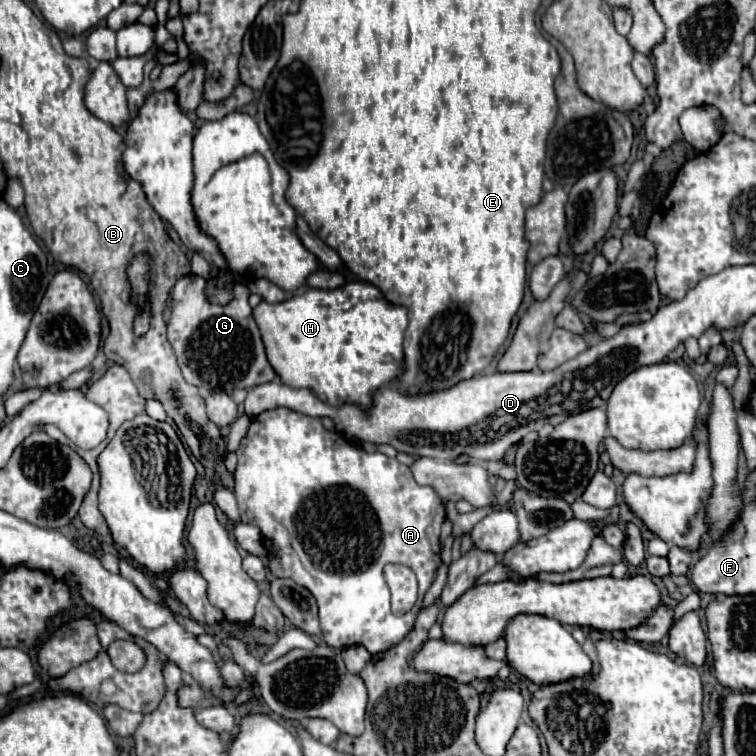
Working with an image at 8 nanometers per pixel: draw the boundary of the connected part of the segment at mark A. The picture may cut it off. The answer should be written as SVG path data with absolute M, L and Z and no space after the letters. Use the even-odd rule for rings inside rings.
M277 407L251 419L249 431L237 449L235 497L241 521L257 525L265 537L271 575L293 579L315 595L327 645L335 649L361 645L375 655L397 645L413 629L423 595L435 581L435 569L441 563L439 537L445 521L445 503L429 485L419 485L407 465L379 451L367 453L345 441L339 433L325 433L319 419ZM387 563L407 565L419 581L419 605L401 617L391 613L391 593L383 577Z

